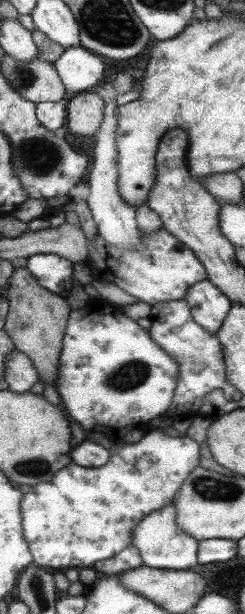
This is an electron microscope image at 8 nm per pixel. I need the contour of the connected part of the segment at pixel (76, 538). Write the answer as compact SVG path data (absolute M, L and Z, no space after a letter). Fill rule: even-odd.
M150 429L137 443L112 449L109 460L99 469L78 467L73 463L59 470L51 481L37 483L31 491L22 493L20 501L21 527L27 541L32 563L52 572L67 568L89 568L96 561L117 555L129 546L131 529L145 515L173 504L174 496L189 476L200 465L200 446L188 436L171 437L157 429Z

